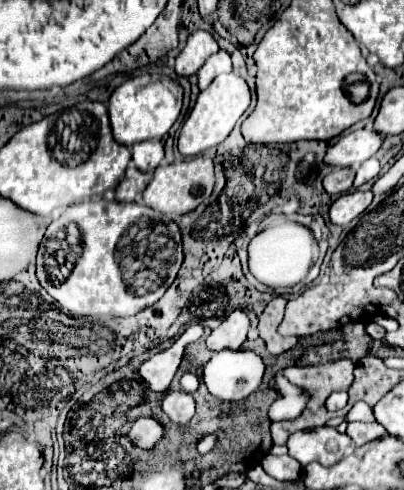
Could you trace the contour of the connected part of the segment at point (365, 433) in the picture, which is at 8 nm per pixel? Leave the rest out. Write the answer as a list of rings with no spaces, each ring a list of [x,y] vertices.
[[[349,423],[347,425],[347,435],[355,441],[355,445],[365,445],[373,439],[379,439],[383,437],[387,431],[379,425],[379,423]]]

